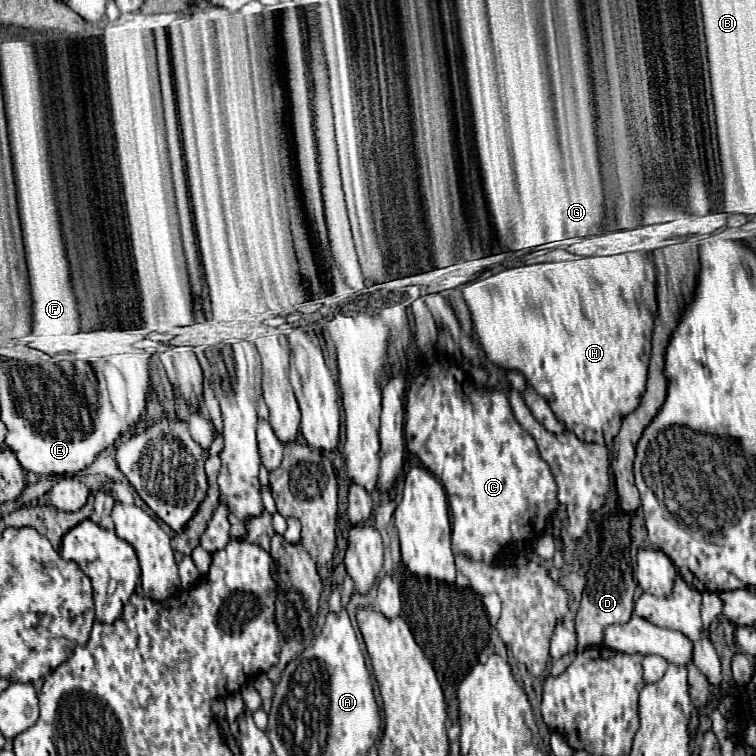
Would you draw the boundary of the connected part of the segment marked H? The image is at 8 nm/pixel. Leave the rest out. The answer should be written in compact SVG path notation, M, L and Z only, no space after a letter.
M564 249L553 250L553 261L545 264L521 264L502 272L493 274L485 280L469 282L463 288L463 298L471 310L475 332L483 344L483 350L487 352L487 358L497 364L503 370L519 370L525 374L531 388L535 388L551 406L551 410L557 414L561 422L565 422L567 430L575 432L579 440L583 442L597 442L603 446L611 446L615 434L619 432L619 426L623 418L639 408L639 402L643 398L645 380L647 380L647 368L649 368L649 356L651 356L651 332L653 322L657 314L657 300L655 300L655 266L649 260L647 254L635 254L635 252L623 252L617 256L599 256L599 258L583 258L575 256Z

